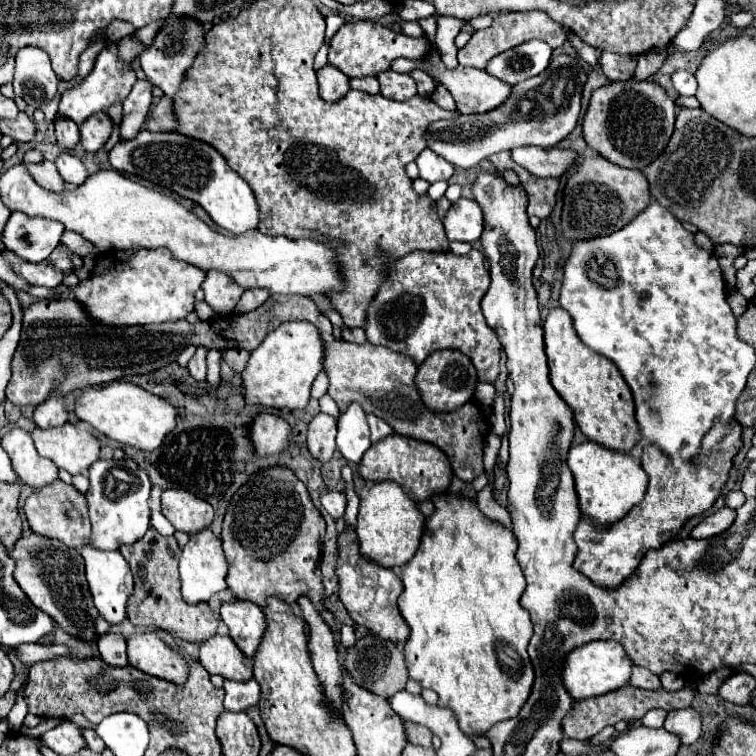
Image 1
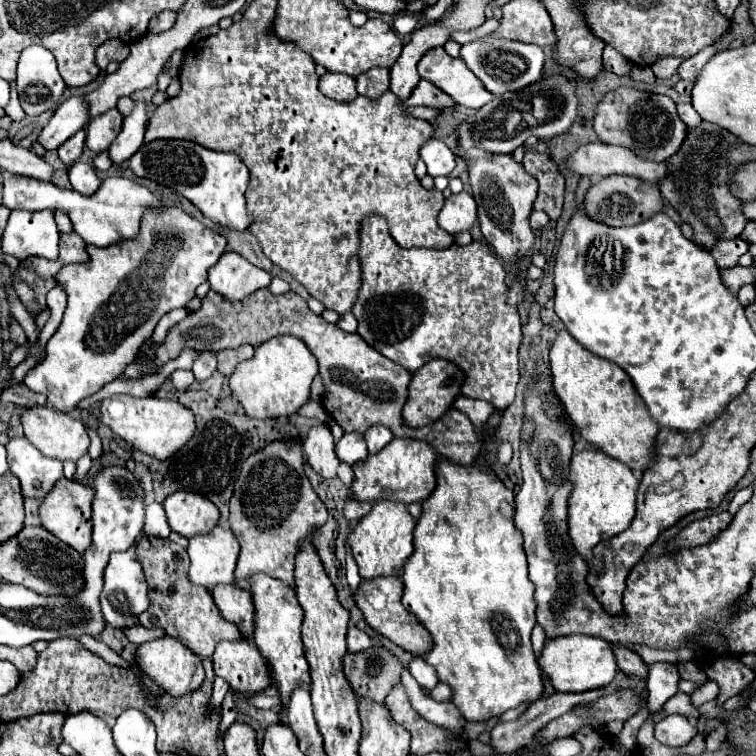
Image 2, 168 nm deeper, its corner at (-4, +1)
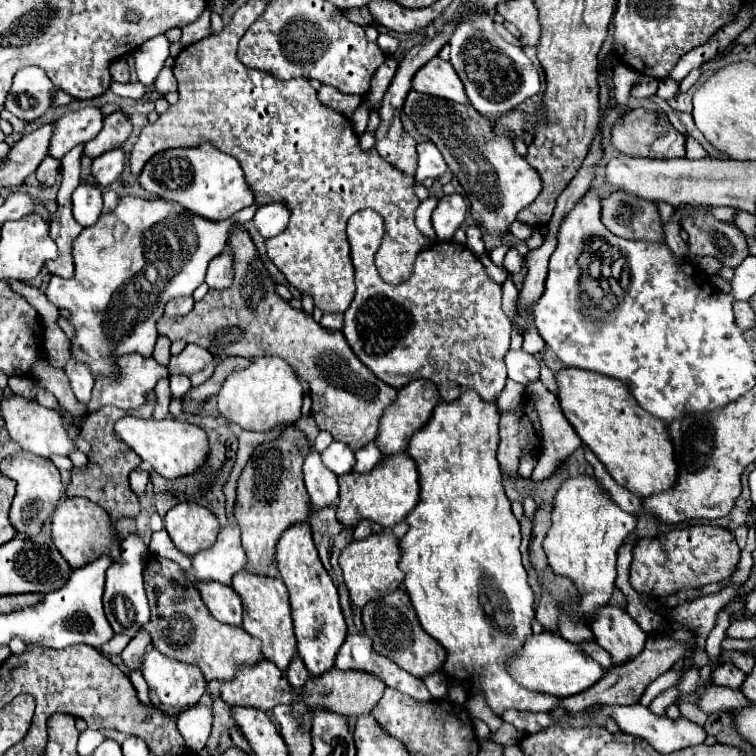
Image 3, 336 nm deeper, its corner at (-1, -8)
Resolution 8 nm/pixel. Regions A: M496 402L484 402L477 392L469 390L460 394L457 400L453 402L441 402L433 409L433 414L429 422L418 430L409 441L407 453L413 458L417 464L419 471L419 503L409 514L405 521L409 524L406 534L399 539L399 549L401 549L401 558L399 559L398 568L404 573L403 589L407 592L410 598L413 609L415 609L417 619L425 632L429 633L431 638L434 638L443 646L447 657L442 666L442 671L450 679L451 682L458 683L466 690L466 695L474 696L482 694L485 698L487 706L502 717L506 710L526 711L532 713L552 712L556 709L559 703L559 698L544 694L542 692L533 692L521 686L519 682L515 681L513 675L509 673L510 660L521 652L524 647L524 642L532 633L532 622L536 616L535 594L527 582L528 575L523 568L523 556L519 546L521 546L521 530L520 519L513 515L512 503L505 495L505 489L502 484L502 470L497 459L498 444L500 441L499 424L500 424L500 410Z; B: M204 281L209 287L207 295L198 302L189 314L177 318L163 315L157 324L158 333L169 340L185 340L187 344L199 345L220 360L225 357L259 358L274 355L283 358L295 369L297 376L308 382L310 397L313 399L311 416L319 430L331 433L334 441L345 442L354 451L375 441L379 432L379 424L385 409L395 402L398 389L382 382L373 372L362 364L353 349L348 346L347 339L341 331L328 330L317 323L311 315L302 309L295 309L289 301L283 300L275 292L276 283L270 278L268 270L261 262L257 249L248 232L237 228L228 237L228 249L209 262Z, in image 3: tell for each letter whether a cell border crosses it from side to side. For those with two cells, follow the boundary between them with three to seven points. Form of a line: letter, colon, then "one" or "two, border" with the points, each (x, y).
A: one
B: two, border (228, 249), (233, 261), (234, 276), (232, 283), (224, 289), (210, 289)

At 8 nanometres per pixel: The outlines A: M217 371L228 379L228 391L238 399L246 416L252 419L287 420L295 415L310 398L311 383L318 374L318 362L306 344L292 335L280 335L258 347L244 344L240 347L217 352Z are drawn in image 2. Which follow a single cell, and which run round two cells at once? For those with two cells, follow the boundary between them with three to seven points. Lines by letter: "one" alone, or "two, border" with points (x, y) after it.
A: two, border (255, 348), (253, 355), (242, 360), (229, 374), (228, 378)

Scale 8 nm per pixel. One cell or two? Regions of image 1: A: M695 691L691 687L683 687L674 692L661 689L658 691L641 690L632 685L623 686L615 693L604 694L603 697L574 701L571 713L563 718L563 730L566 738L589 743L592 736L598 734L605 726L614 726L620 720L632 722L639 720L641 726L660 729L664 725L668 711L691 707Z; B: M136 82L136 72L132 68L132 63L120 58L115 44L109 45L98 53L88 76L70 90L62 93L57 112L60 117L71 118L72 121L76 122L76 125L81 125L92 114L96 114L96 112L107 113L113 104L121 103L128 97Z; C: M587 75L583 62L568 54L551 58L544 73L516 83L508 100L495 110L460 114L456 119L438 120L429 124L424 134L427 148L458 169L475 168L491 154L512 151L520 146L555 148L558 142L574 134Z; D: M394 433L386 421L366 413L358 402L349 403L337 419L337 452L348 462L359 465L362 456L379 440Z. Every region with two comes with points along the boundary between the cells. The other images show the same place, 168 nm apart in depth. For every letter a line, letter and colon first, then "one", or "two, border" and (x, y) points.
A: two, border (666, 713), (663, 709), (653, 708), (639, 720)
B: one
C: one
D: two, border (367, 413), (366, 420), (369, 427), (369, 437), (373, 442)

